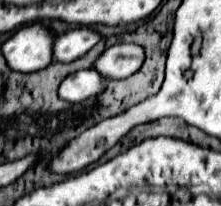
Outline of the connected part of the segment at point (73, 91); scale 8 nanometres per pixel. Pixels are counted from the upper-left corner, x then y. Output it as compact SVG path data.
M89 68L89 70L79 70L71 76L67 76L61 86L59 86L59 98L75 104L75 102L83 102L87 98L95 98L99 94L103 94L103 88L107 84L107 78L103 78L103 74L99 74L97 70Z

